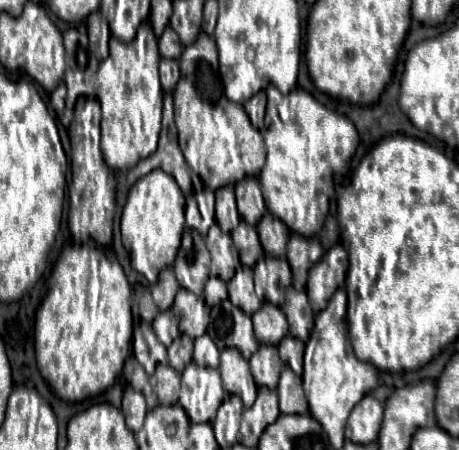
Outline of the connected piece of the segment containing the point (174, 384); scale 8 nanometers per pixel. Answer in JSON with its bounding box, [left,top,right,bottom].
[150,365,180,405]

